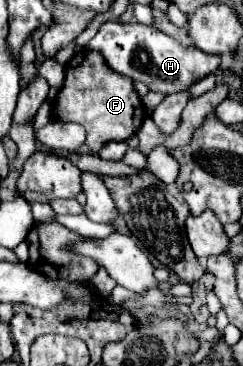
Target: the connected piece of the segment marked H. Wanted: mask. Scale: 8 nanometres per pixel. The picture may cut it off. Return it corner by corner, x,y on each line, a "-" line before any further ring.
140,22
102,24
98,34
88,42
88,48
102,50
104,60
108,62
108,66
112,66
112,70
124,76
130,76
134,80
142,80
148,86
148,90
160,92
166,96
180,90
188,90
192,84
196,84
198,80
202,80
204,76
220,68
218,54
204,54
194,46
182,46
168,34

